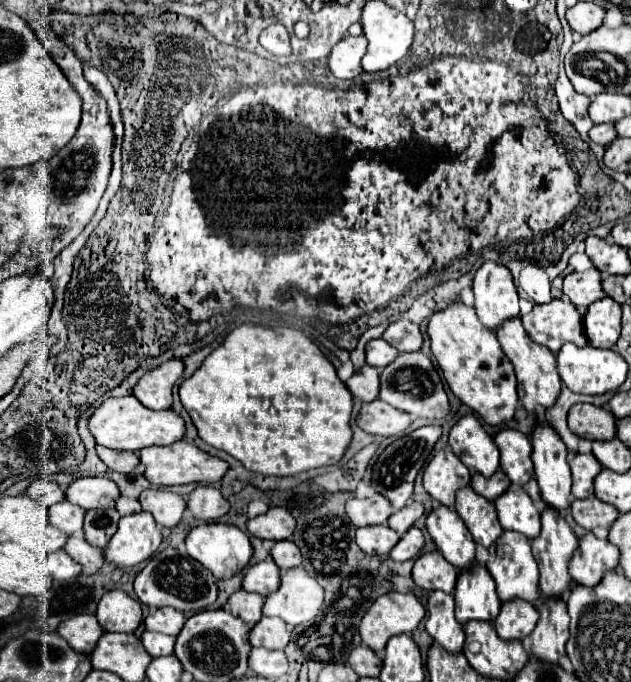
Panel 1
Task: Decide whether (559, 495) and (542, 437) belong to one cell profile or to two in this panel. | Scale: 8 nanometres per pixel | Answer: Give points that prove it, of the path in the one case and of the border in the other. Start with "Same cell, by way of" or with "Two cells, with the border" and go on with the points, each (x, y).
Same cell, by way of (548, 489), (549, 452)

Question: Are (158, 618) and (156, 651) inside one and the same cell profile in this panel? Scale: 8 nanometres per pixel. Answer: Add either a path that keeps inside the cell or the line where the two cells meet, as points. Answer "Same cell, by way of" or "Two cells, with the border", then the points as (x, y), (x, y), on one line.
Two cells, with the border (146, 630), (154, 631), (157, 633), (164, 633), (165, 635), (176, 636)

